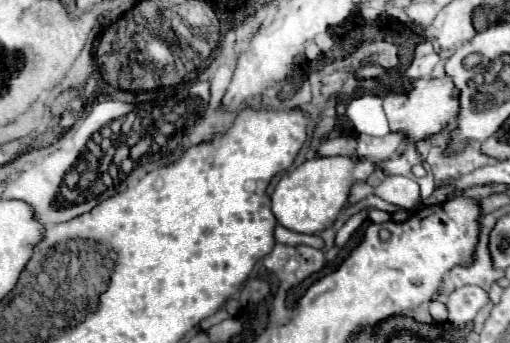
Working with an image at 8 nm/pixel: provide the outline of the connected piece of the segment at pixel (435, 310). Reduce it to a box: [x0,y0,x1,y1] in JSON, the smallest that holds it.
[430,300,448,324]

